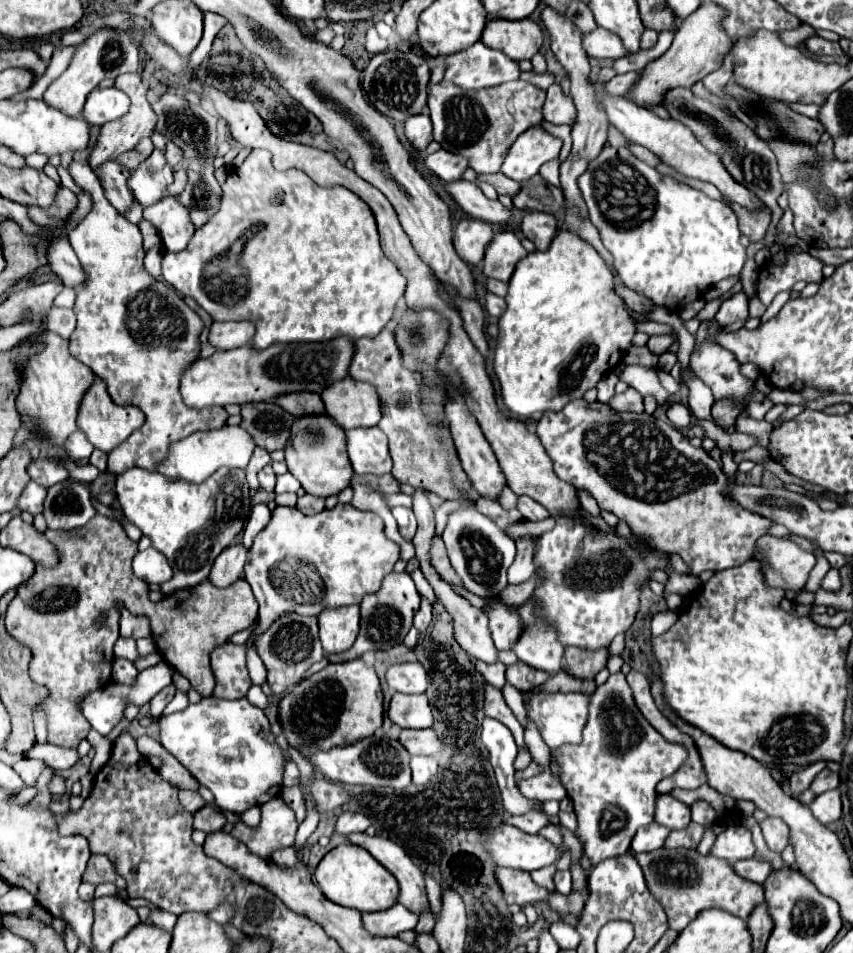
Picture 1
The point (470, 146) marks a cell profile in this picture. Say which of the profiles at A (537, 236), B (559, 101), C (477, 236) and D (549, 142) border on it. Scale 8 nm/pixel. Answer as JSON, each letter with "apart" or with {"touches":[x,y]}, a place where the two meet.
{"A":"apart","B":{"touches":[543,105]},"C":"apart","D":{"touches":[514,142]}}

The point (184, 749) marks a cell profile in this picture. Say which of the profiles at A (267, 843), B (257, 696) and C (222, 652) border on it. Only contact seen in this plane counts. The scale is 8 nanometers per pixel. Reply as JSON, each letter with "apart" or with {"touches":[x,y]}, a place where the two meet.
{"A":{"touches":[268,800]},"B":{"touches":[253,704]},"C":{"touches":[226,699]}}

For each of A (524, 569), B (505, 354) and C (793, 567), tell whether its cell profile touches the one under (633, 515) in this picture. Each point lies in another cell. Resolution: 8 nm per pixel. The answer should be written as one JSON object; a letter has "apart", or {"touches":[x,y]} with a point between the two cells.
{"A":"apart","B":{"touches":[561,409]},"C":{"touches":[756,542]}}

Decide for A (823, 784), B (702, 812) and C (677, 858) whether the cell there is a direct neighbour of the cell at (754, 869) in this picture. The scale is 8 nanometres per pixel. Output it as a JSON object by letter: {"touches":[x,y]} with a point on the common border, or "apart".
{"A":"apart","B":"apart","C":{"touches":[744,877]}}

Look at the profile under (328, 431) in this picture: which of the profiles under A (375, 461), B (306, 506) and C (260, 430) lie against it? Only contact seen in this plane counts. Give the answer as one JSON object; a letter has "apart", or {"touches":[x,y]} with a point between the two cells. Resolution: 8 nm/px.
{"A":{"touches":[347,453]},"B":{"touches":[315,496]},"C":{"touches":[290,434]}}

